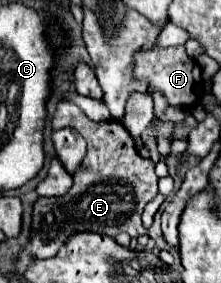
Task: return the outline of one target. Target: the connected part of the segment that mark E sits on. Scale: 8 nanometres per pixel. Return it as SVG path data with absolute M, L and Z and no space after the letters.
M72 106L56 108L52 130L58 130L60 126L76 128L88 142L88 152L78 170L72 174L74 184L64 196L40 196L34 202L32 228L26 250L36 258L52 258L66 244L66 240L78 232L98 232L106 236L128 232L132 238L146 234L140 214L146 202L158 194L154 162L138 154L130 132L118 120L94 122L78 106Z

